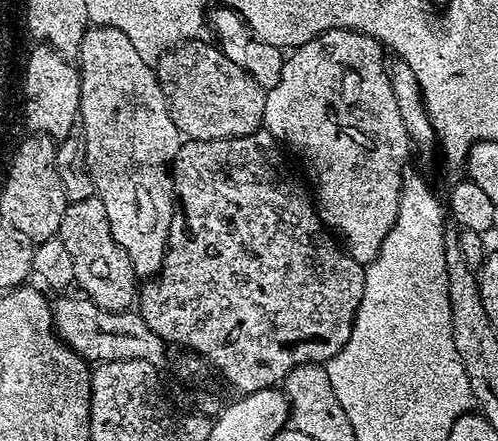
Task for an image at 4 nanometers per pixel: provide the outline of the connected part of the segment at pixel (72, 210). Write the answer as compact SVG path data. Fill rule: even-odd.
M96 195L84 197L68 204L65 217L61 221L58 236L61 237L69 255L72 256L75 282L91 302L105 311L122 313L130 310L137 301L135 268L128 252L112 235L111 223L105 205Z

